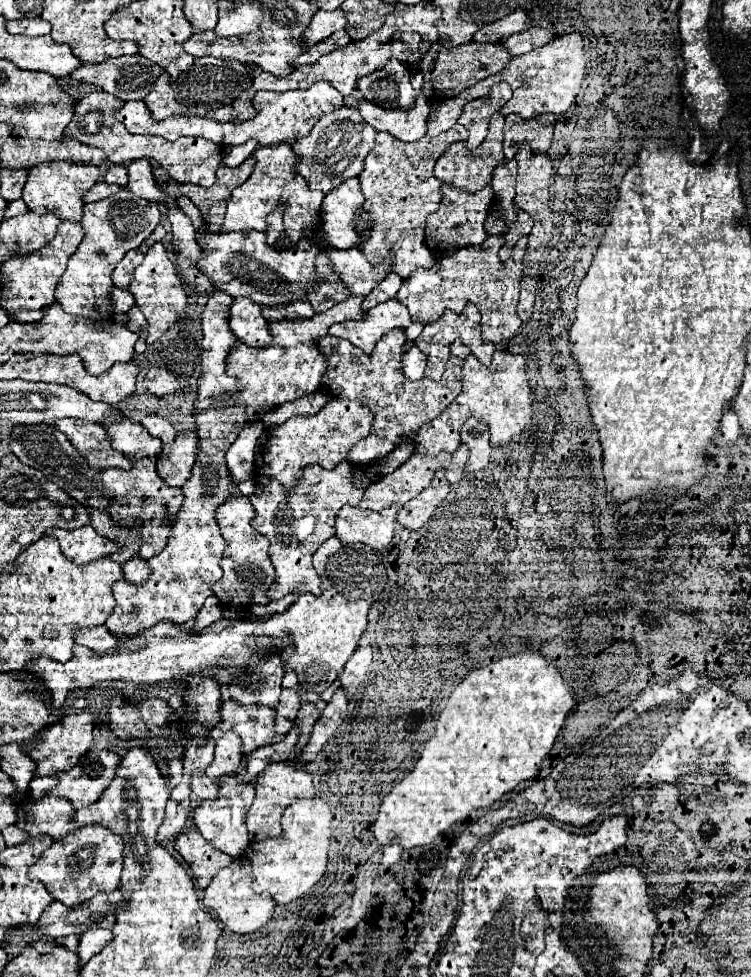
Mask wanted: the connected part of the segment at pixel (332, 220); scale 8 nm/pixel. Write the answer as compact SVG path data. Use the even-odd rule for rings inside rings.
M358 178L344 180L338 188L326 194L321 205L322 232L330 246L342 250L358 246L370 235L370 230L359 233L354 218L367 214L362 210L364 196L358 186Z

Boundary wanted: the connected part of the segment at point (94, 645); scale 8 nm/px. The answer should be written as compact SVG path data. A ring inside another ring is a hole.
M100 626L100 628L84 628L84 630L76 632L76 642L82 646L88 646L90 650L94 650L102 656L102 654L118 648L120 638L114 636L112 632L108 632L106 626Z

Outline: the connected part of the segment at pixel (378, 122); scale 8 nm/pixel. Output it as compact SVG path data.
M417 71L411 76L411 84L414 90L418 91L416 102L412 108L396 108L396 110L384 110L376 104L370 102L360 102L358 110L362 118L374 126L376 130L390 132L392 136L396 134L398 140L420 140L426 134L426 118L430 112L428 98L424 96L422 85L424 83L423 74Z

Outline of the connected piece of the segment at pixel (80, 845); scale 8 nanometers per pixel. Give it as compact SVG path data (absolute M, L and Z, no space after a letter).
M90 824L76 832L70 832L64 840L56 840L30 868L28 878L44 882L56 900L74 908L84 900L90 900L98 892L112 892L120 886L124 842L112 830Z

